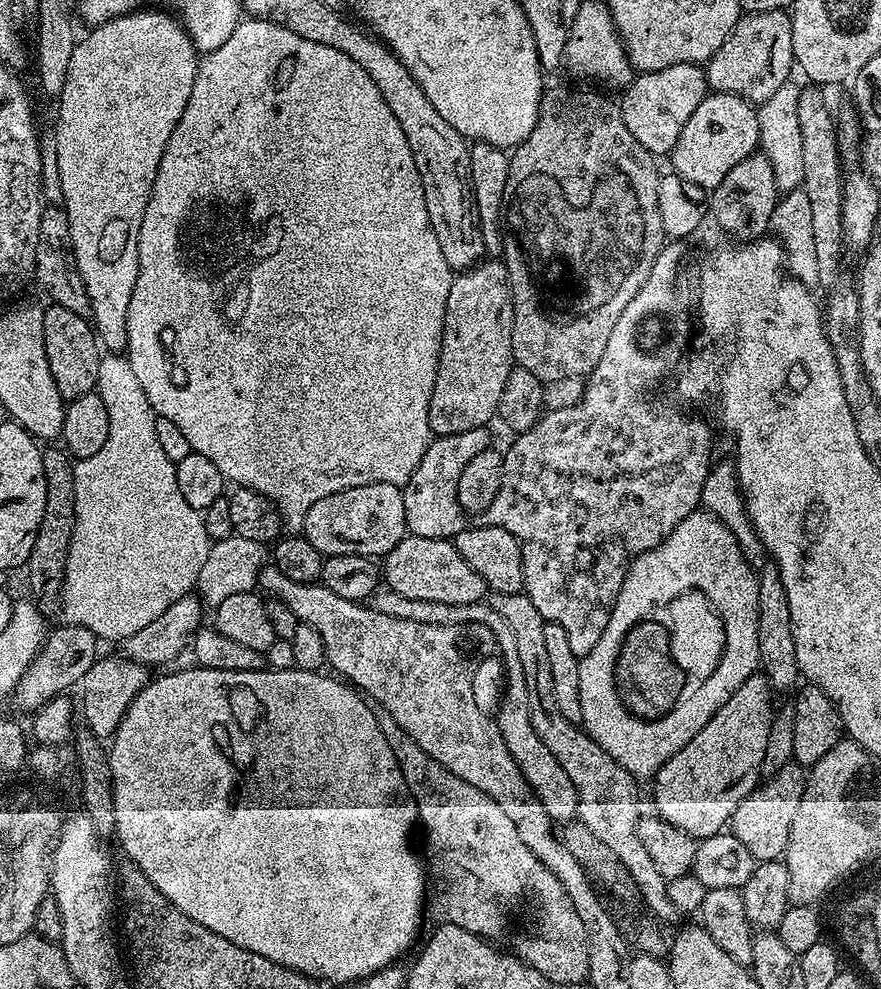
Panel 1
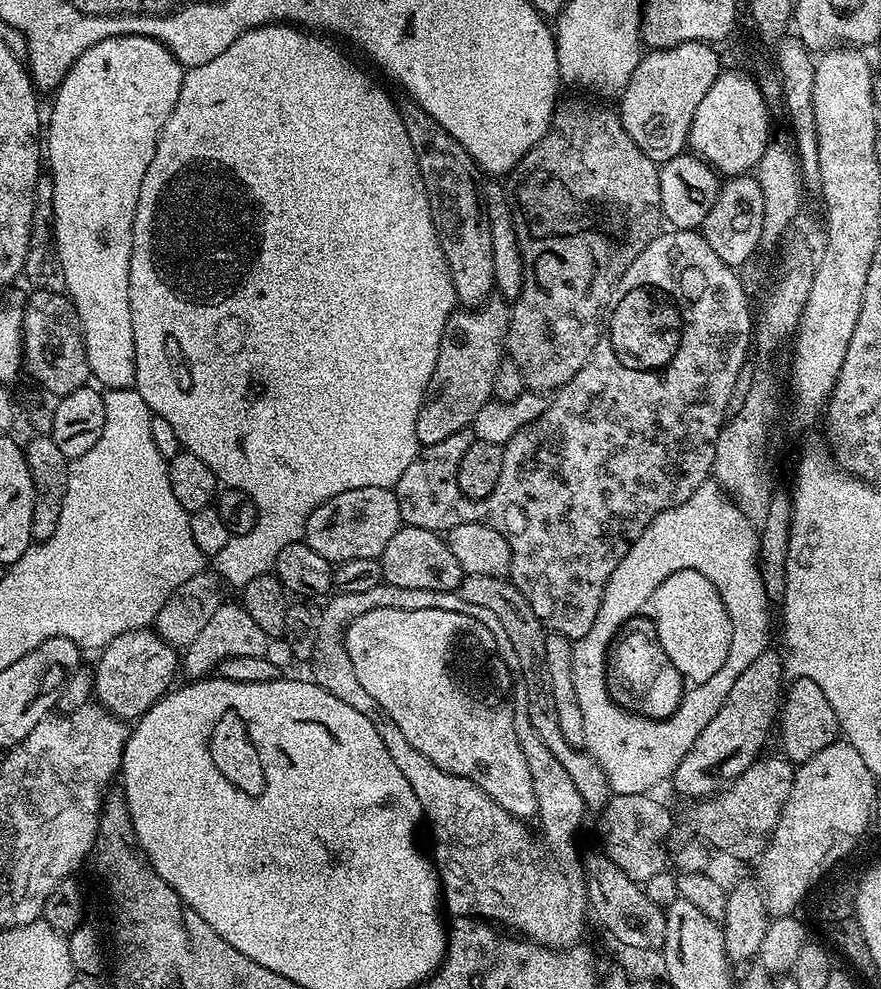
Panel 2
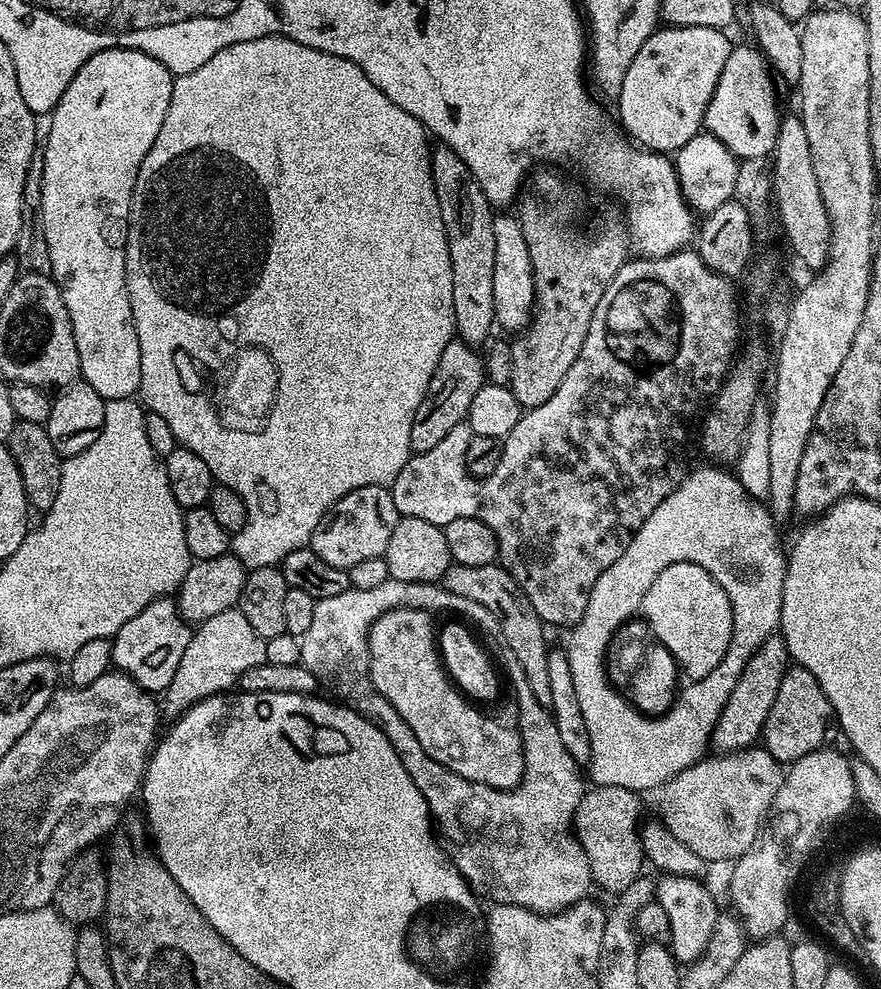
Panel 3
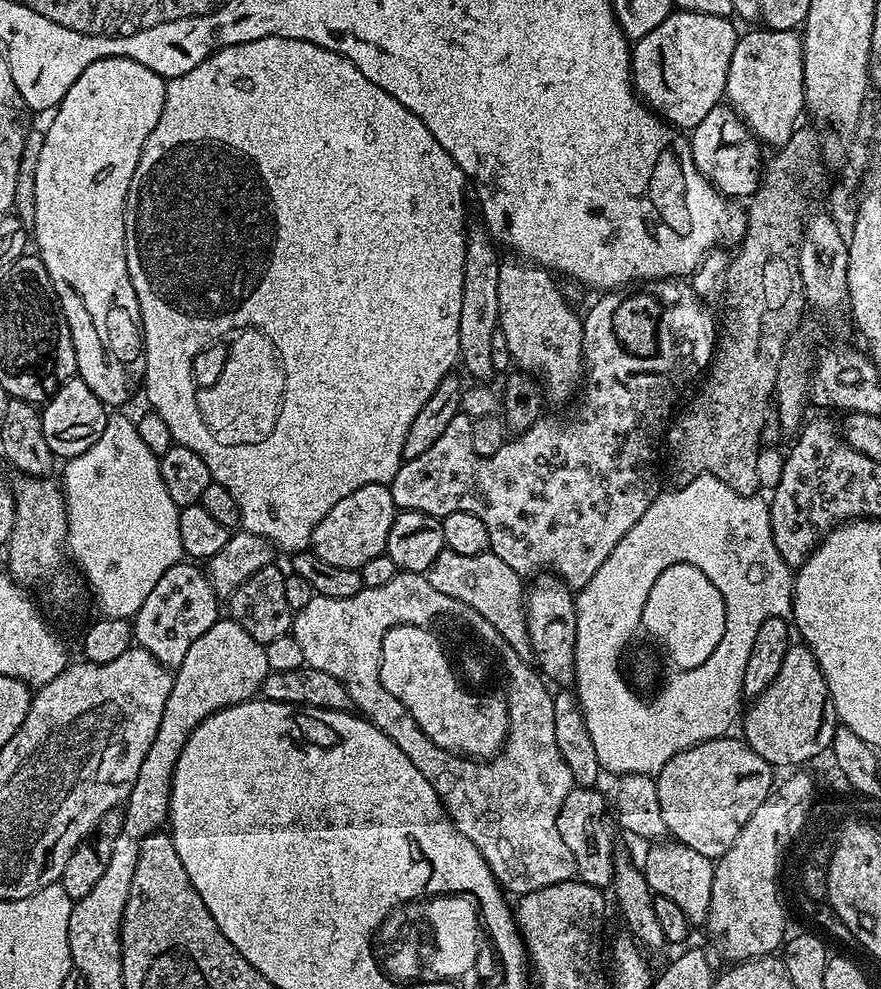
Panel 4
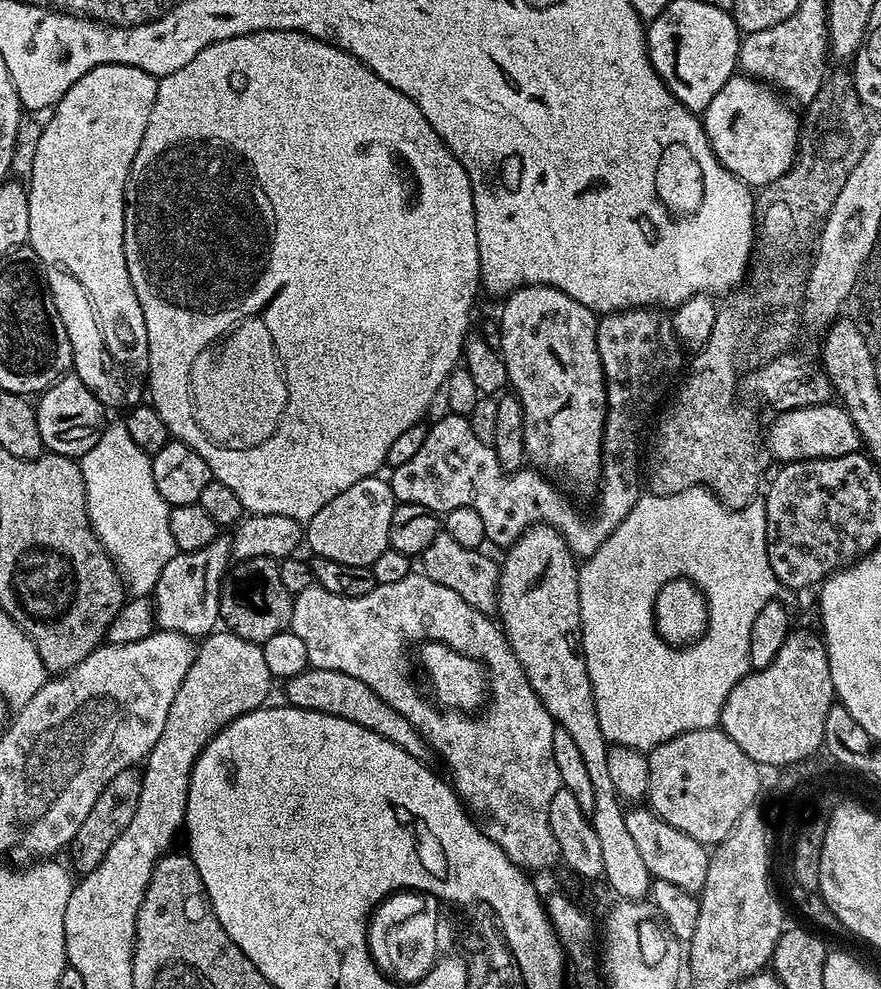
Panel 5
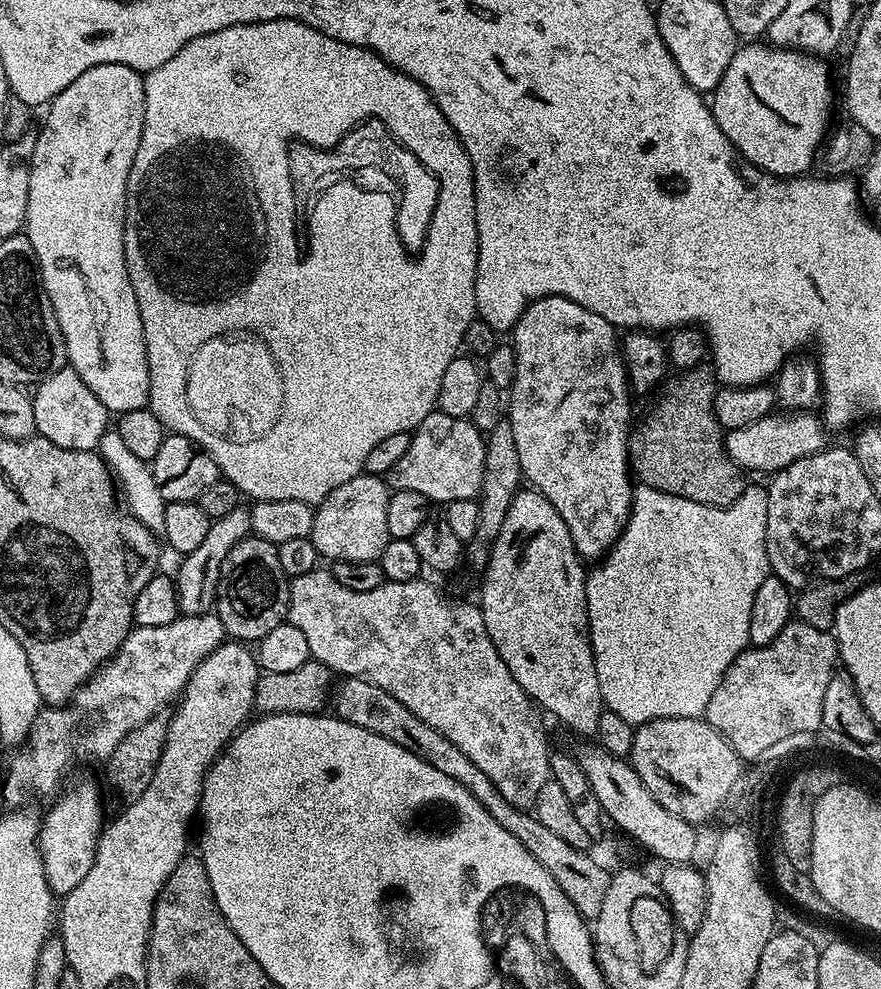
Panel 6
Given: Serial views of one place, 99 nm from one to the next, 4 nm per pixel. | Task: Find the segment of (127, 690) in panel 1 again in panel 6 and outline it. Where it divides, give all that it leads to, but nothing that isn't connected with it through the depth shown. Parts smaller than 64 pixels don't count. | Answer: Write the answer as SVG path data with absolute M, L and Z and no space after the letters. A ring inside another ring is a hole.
M241 506L230 510L230 514L226 514L226 518L218 518L212 522L210 530L206 533L206 539L198 545L198 550L194 550L179 561L180 569L174 572L174 579L178 606L183 615L200 616L204 612L213 611L216 603L218 574L222 570L222 562L226 560L226 554L230 554L230 550L234 550L236 543L251 532L252 523L249 509Z

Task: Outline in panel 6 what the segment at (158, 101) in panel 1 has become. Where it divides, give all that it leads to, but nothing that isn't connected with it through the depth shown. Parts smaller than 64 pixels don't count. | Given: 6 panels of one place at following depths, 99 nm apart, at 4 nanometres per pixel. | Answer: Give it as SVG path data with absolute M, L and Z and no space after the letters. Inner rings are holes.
M99 64L74 78L66 90L62 90L47 105L48 113L44 116L44 125L36 132L36 145L30 166L30 194L26 206L24 228L28 240L34 246L36 262L40 269L40 279L44 285L44 295L54 306L54 314L58 318L58 326L62 330L62 338L66 342L68 364L76 371L78 378L94 390L94 398L106 406L109 413L119 414L148 407L150 394L150 370L146 362L146 338L142 330L142 314L138 310L138 302L134 298L134 286L126 270L124 257L124 203L130 178L130 166L134 166L134 154L138 154L138 142L142 138L144 125L144 76L135 72L130 66L121 64Z

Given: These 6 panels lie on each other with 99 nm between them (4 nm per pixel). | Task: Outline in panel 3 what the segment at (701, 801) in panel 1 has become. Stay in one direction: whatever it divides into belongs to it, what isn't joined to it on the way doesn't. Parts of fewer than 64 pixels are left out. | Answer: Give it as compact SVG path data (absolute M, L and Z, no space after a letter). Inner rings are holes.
M779 634L766 638L766 642L754 650L750 662L746 662L746 670L742 670L742 678L738 678L730 699L726 706L722 706L722 714L712 732L711 747L717 753L741 752L761 739L766 718L770 718L770 706L774 706L774 698L778 698L778 686L782 686L782 678L788 673L789 667L788 647L784 637Z

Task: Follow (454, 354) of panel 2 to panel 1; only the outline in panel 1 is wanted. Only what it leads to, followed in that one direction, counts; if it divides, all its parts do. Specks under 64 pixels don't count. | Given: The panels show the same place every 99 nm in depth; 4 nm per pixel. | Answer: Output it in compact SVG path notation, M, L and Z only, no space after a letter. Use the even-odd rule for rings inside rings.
M485 258L473 268L465 268L459 274L453 275L450 286L450 298L446 298L446 314L442 326L442 342L440 343L440 361L436 371L434 390L430 394L430 430L433 437L462 434L462 430L474 430L491 425L491 420L497 419L502 402L502 390L506 387L506 378L510 378L510 370L514 367L512 358L512 327L514 326L514 306L512 305L512 287L508 281L508 267L500 258Z

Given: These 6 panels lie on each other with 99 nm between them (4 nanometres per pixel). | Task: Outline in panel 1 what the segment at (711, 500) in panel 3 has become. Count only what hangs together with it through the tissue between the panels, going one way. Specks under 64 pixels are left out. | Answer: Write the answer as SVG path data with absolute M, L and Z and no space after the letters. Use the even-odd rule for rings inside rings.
M703 510L694 511L686 518L682 518L682 522L674 526L672 533L660 545L642 553L629 564L628 572L624 575L622 582L622 590L618 590L618 598L612 607L610 622L606 622L606 630L602 638L598 638L598 646L594 646L590 654L580 657L578 694L582 698L580 724L584 731L590 738L594 738L594 742L598 742L598 746L602 746L602 750L606 750L606 754L610 754L610 758L614 758L614 762L618 762L618 766L622 766L631 776L655 777L656 771L667 760L674 758L674 754L678 754L678 750L682 750L686 742L690 742L690 738L694 738L694 734L698 734L698 730L702 730L702 726L706 726L706 722L710 722L710 718L714 718L714 714L718 714L718 710L722 710L722 706L730 702L734 690L738 690L738 686L742 686L746 678L757 675L760 655L758 654L758 582L756 577L757 573L753 565L740 549L740 544L734 538L734 534L730 534L730 530L721 520ZM693 590L705 596L724 623L725 648L721 661L708 678L695 685L696 689L693 692L692 689L685 691L682 699L676 703L673 712L668 712L658 720L641 720L639 716L628 711L628 707L622 702L620 692L616 688L616 659L620 653L620 647L633 626L642 620L649 619L655 613L652 611L659 604L664 606L669 603L670 594L687 593Z

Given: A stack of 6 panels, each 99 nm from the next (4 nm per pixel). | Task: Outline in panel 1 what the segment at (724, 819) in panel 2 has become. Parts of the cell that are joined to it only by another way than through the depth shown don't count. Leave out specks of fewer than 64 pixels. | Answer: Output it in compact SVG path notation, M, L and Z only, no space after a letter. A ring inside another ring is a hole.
M795 762L787 764L773 776L767 777L734 810L730 831L738 838L738 842L742 842L742 846L746 846L746 850L750 850L757 862L779 860L783 857L790 838L790 826L794 826L794 814L798 810L798 802L802 802L807 781L805 765Z

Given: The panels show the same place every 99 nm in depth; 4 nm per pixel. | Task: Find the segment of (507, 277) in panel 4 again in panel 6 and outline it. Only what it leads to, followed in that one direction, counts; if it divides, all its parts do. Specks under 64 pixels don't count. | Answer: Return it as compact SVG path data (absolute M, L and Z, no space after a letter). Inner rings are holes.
M543 296L540 300L533 302L518 318L515 328L510 333L510 343L516 352L516 373L510 395L506 400L506 419L514 430L514 443L518 450L518 462L522 466L522 477L527 483L528 480L532 483L529 485L535 491L541 492L545 496L550 502L550 506L554 506L554 510L558 510L558 514L562 514L562 522L566 522L566 530L570 530L570 538L576 547L576 555L584 562L589 562L588 560L596 562L608 555L608 551L615 546L616 539L622 534L628 516L632 512L634 480L630 475L628 462L628 437L630 425L634 420L631 400L633 397L630 395L628 372L616 335L618 335L616 325L606 322L606 318L602 318L602 314L594 314L594 310L586 310L586 306L578 306L578 302L565 296Z

